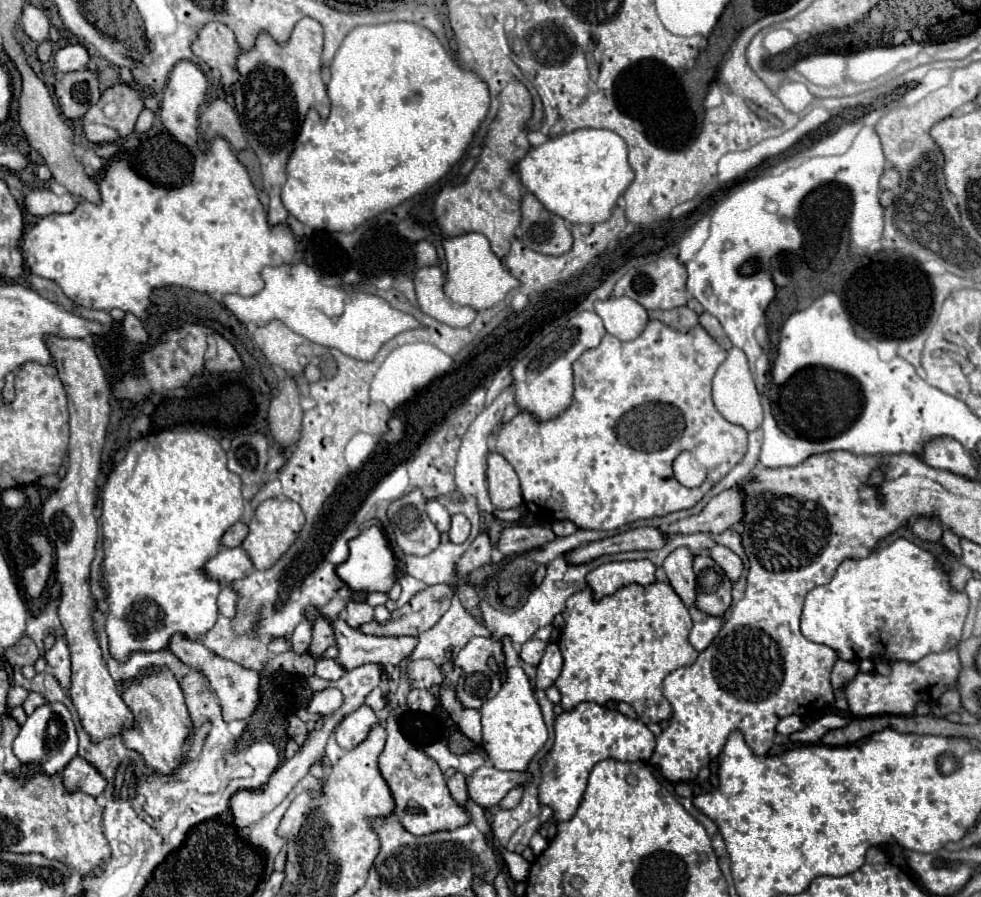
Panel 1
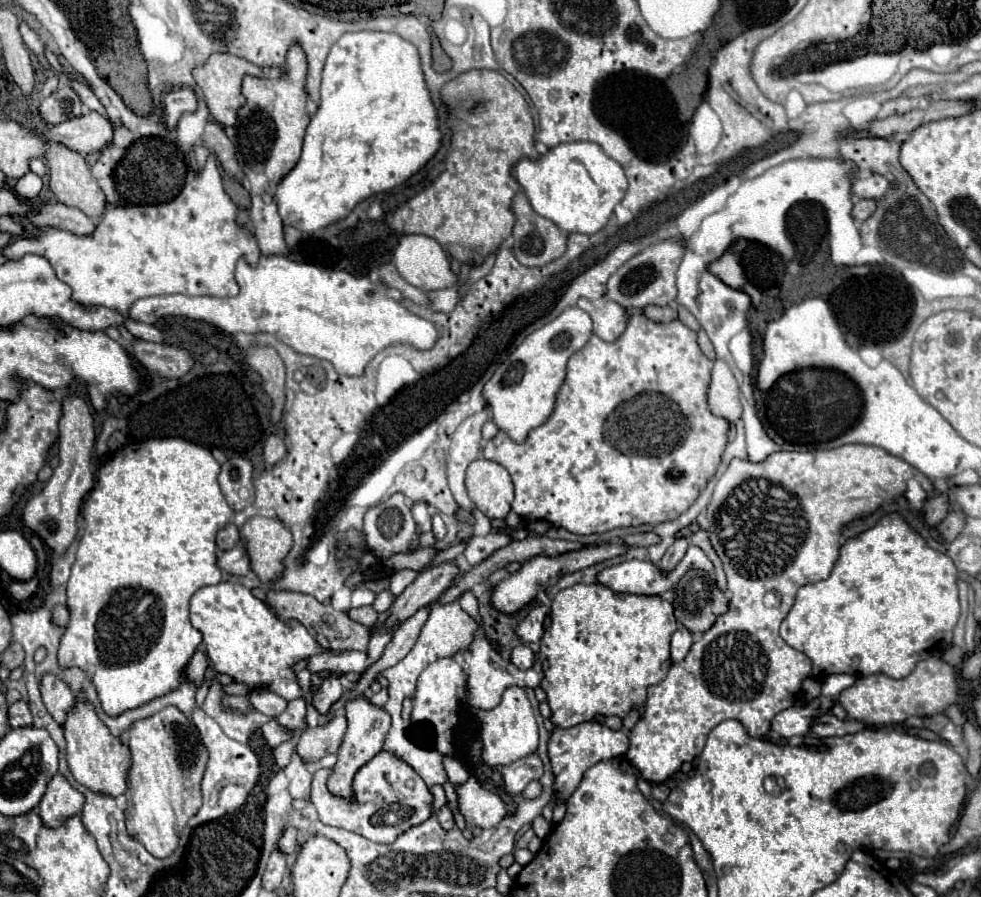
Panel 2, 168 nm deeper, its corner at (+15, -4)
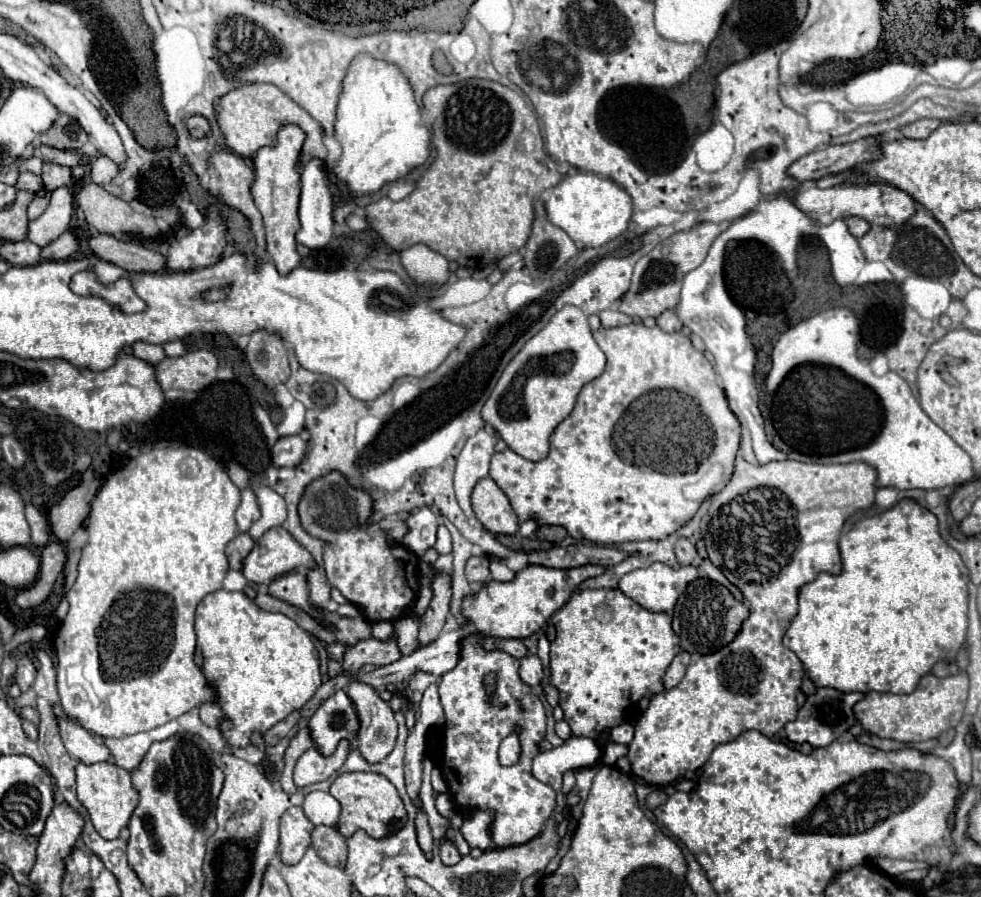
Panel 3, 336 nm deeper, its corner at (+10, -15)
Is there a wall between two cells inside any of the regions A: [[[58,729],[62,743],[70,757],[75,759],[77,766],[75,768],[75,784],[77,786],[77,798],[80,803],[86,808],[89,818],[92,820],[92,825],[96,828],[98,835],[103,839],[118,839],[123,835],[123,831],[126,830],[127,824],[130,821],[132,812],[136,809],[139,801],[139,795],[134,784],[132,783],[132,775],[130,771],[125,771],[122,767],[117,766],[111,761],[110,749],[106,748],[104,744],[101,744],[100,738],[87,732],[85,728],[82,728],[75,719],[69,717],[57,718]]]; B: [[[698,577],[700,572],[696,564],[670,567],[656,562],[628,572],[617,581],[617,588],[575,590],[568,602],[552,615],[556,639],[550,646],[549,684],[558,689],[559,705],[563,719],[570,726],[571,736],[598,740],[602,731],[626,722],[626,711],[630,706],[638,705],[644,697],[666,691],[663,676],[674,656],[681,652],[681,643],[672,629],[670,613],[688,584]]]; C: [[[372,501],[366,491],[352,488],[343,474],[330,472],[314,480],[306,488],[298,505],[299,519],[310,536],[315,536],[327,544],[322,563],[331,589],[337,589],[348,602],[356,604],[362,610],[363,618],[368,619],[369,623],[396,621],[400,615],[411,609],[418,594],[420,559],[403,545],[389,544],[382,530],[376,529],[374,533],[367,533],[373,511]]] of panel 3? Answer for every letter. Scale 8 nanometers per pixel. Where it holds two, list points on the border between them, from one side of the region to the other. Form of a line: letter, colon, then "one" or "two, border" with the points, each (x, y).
A: two, border (110, 761), (93, 763), (77, 762)
B: two, border (616, 588), (633, 599), (641, 607), (652, 611), (670, 612)
C: one

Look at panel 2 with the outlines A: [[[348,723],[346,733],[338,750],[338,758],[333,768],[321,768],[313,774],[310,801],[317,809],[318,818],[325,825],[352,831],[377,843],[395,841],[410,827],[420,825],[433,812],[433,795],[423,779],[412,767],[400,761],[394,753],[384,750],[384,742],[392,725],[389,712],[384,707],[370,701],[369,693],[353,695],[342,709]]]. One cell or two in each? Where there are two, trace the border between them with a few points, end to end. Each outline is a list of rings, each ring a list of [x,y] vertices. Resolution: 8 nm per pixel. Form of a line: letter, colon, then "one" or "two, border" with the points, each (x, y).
A: two, border (383, 750), (354, 773), (350, 796), (343, 797), (328, 790), (326, 781), (332, 768)

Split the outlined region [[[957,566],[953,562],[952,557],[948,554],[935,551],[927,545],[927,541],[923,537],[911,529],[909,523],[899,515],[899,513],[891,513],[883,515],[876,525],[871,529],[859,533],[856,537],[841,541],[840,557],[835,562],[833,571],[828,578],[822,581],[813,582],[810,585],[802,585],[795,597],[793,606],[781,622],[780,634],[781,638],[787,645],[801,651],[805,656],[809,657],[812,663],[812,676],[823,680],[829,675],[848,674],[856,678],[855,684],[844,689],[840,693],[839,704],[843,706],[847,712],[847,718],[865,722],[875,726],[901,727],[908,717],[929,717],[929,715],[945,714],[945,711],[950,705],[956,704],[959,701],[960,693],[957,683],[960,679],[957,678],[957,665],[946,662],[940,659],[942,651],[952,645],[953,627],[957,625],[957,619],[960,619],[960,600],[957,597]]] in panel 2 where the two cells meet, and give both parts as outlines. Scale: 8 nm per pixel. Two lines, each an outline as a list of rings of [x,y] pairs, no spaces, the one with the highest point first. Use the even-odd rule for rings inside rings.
[[[894,512],[883,515],[871,529],[859,533],[856,537],[841,541],[840,557],[835,562],[834,569],[828,578],[813,582],[810,585],[802,585],[797,590],[794,604],[781,622],[781,638],[787,645],[809,657],[812,663],[812,676],[817,679],[823,680],[829,675],[837,674],[848,674],[855,678],[861,678],[878,673],[883,673],[883,675],[893,679],[904,679],[915,669],[919,661],[928,659],[931,656],[940,656],[945,648],[952,645],[953,627],[957,625],[957,619],[960,619],[960,600],[957,597],[957,571],[957,566],[955,566],[952,557],[929,547],[927,541],[911,529],[909,523],[899,513]]]
[[[931,656],[919,661],[904,679],[893,679],[883,673],[856,678],[854,685],[840,693],[838,702],[847,712],[847,718],[880,727],[901,727],[908,717],[945,714],[950,705],[959,701],[957,668],[957,665],[940,659],[940,656]]]

